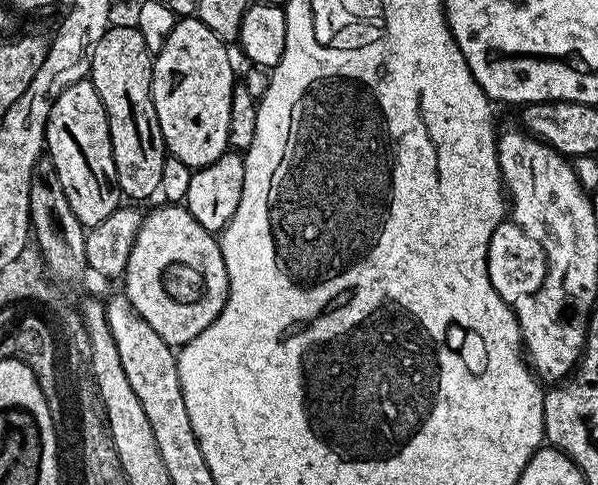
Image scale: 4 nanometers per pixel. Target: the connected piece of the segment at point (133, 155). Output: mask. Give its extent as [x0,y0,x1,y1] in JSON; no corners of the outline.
[88,25,167,201]

